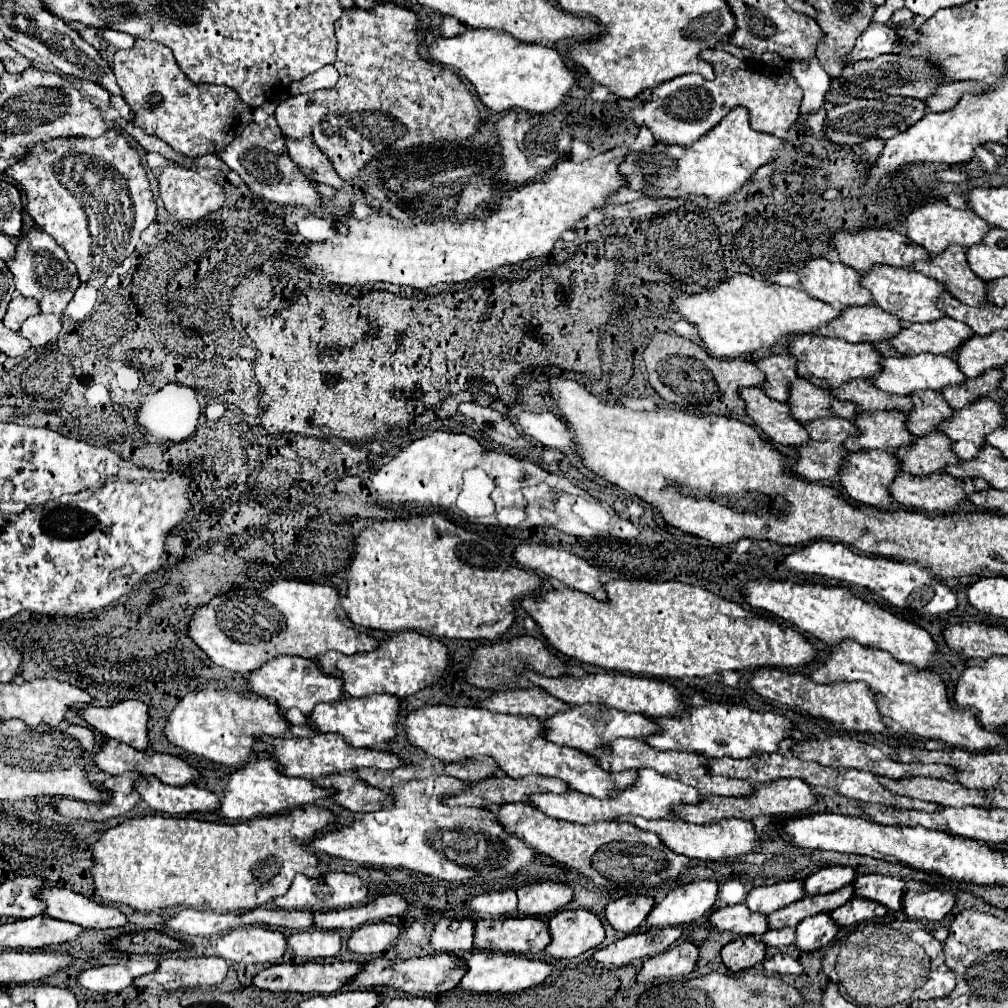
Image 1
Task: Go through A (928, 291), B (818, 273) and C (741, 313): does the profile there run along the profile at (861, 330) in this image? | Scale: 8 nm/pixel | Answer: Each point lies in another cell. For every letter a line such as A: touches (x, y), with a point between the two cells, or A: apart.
A: touches (889, 313)
B: touches (856, 305)
C: touches (835, 317)

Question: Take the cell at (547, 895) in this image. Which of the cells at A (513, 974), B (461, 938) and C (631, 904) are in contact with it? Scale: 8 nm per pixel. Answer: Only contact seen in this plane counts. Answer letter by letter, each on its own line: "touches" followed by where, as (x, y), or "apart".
A: apart
B: apart
C: apart

